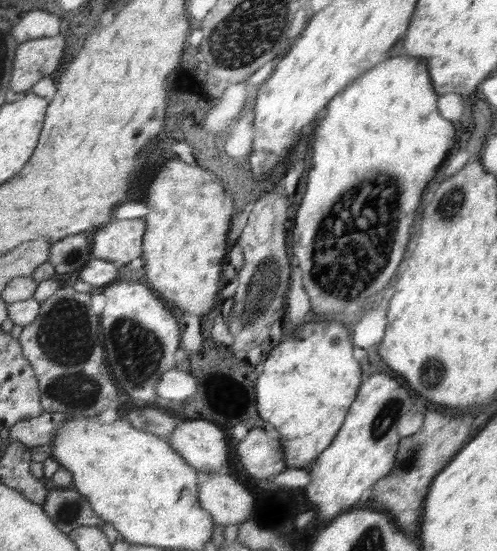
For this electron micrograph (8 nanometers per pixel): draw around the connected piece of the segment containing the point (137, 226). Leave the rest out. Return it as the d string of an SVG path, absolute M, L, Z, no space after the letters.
M112 219L90 233L92 255L96 259L126 265L143 255L142 243L145 231L144 219Z

